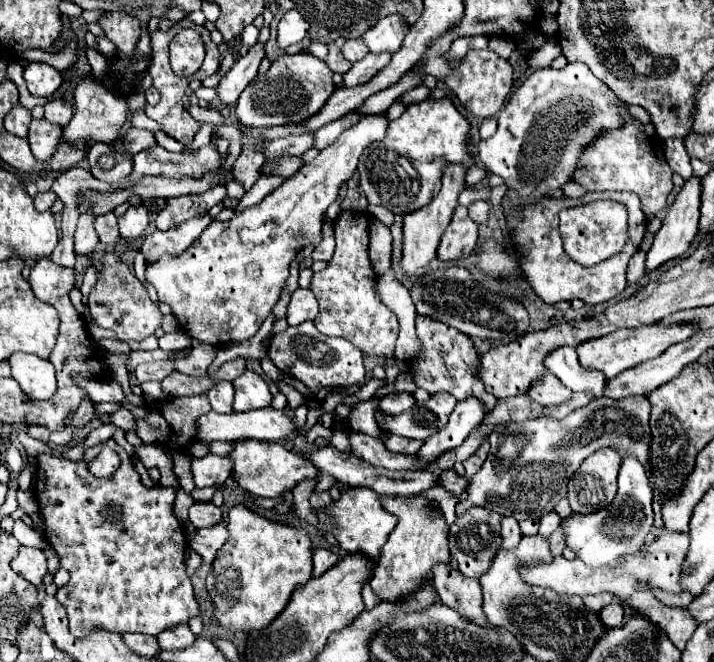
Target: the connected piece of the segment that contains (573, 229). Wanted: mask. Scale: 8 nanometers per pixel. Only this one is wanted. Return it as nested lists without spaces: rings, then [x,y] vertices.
[[[596,201],[560,211],[560,235],[564,251],[580,265],[590,267],[620,253],[628,239],[628,211],[618,201]]]

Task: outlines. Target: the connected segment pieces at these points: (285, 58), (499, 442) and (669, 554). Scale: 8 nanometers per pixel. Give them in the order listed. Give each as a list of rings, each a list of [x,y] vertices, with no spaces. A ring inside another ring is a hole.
[[[310,53],[280,55],[264,75],[258,75],[242,91],[236,107],[236,117],[240,125],[246,129],[300,123],[316,115],[326,103],[326,99],[332,95],[332,91],[334,91],[332,71],[322,59]],[[270,79],[272,79],[272,87],[270,87]]]
[[[598,397],[592,401],[592,405],[586,405],[584,409],[576,409],[564,419],[552,419],[552,417],[540,417],[540,419],[530,419],[530,421],[512,421],[508,425],[500,425],[490,431],[486,437],[490,441],[490,453],[482,469],[470,477],[468,493],[464,499],[470,501],[470,505],[478,505],[484,509],[492,509],[496,513],[502,513],[504,517],[514,517],[516,521],[520,519],[540,519],[544,513],[552,511],[554,505],[566,497],[566,485],[570,477],[576,473],[580,463],[590,457],[592,453],[600,449],[614,449],[618,451],[620,457],[636,457],[648,475],[652,475],[652,459],[650,459],[650,403],[646,397],[630,397],[630,399],[608,399],[608,397]]]
[[[664,531],[652,545],[644,545],[636,557],[628,557],[620,569],[588,569],[580,559],[568,561],[564,557],[556,557],[552,563],[542,567],[524,567],[520,577],[528,585],[548,587],[558,595],[600,595],[614,593],[618,597],[630,597],[634,591],[650,591],[652,587],[660,587],[664,591],[678,593],[680,591],[680,569],[688,551],[688,535],[668,533]]]

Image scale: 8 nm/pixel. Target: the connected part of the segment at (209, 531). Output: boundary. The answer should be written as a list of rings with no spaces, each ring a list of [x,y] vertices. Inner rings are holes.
[[[220,523],[216,527],[196,529],[196,535],[192,537],[190,545],[202,555],[204,561],[214,561],[216,551],[226,543],[226,539],[228,539],[228,529],[224,523]]]

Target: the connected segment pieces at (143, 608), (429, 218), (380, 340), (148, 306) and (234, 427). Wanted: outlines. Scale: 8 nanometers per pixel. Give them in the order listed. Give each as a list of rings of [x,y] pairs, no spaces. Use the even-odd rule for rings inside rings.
[[[108,439],[108,441],[102,441],[90,449],[86,449],[84,453],[84,461],[78,461],[78,463],[72,463],[70,459],[64,459],[64,457],[54,457],[54,455],[38,455],[36,457],[38,461],[38,471],[36,471],[36,487],[34,487],[34,493],[36,493],[36,499],[38,499],[38,507],[40,507],[40,515],[42,515],[42,521],[44,521],[44,537],[46,541],[52,545],[52,549],[58,553],[60,557],[60,563],[62,567],[70,573],[70,581],[68,585],[60,587],[58,589],[58,595],[56,599],[64,605],[66,609],[66,615],[68,615],[68,621],[70,621],[70,633],[76,637],[76,639],[82,639],[82,637],[88,637],[92,631],[96,629],[104,629],[104,631],[110,631],[110,633],[146,633],[146,635],[158,635],[162,633],[164,629],[170,629],[174,625],[180,625],[180,623],[188,623],[192,617],[200,615],[200,607],[198,607],[198,601],[196,601],[196,595],[194,595],[194,589],[192,589],[192,581],[190,577],[186,575],[186,565],[184,565],[184,549],[186,549],[186,537],[182,533],[182,525],[178,523],[178,519],[174,517],[172,513],[172,505],[174,505],[174,499],[176,499],[176,491],[172,487],[162,487],[162,485],[156,485],[152,489],[144,487],[142,481],[140,481],[140,475],[136,473],[134,469],[134,463],[132,459],[128,457],[128,453],[114,441],[114,439]],[[102,447],[112,447],[120,459],[122,459],[122,465],[116,469],[116,473],[108,479],[96,479],[90,471],[88,471],[88,459],[94,459]]]
[[[456,163],[446,165],[444,175],[442,175],[440,193],[422,209],[404,215],[404,257],[402,257],[400,265],[408,275],[414,275],[418,267],[424,267],[428,261],[432,261],[436,257],[436,247],[440,243],[442,233],[446,231],[446,227],[450,223],[450,217],[452,217],[456,205],[458,205],[458,195],[466,189],[464,177],[466,177],[464,165],[456,165]]]
[[[342,211],[336,219],[336,253],[328,261],[328,267],[312,277],[312,293],[320,303],[320,313],[314,319],[316,329],[326,337],[342,337],[356,345],[364,355],[394,359],[400,371],[408,371],[408,361],[396,361],[394,347],[398,337],[398,319],[380,297],[376,295],[378,275],[374,273],[368,257],[368,225],[370,215],[366,211]]]
[[[104,253],[102,263],[104,271],[98,273],[98,283],[88,295],[88,309],[94,323],[104,329],[112,329],[122,341],[142,341],[148,335],[154,335],[154,331],[162,327],[162,313],[158,305],[148,297],[148,291],[138,281],[134,271],[118,261],[114,253]]]
[[[300,405],[294,411],[294,417],[288,417],[286,411],[276,411],[272,407],[266,409],[256,409],[256,411],[246,411],[246,413],[228,413],[220,415],[216,411],[210,411],[206,415],[200,415],[196,421],[196,439],[200,443],[212,443],[212,441],[238,441],[238,439],[260,439],[260,441],[282,441],[290,437],[292,433],[298,433],[306,425],[306,413],[308,407]]]

